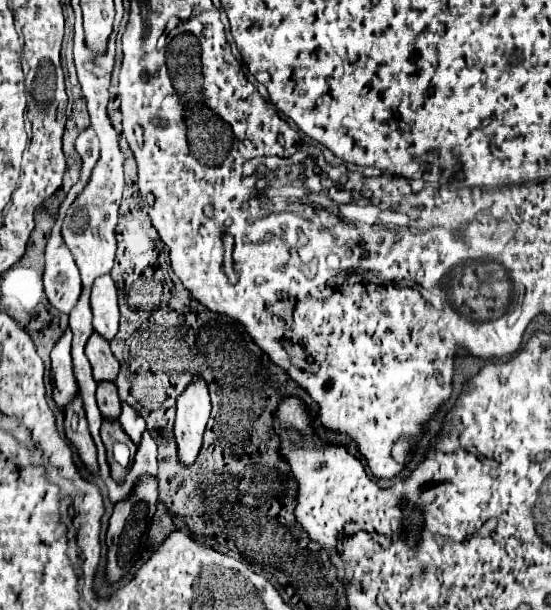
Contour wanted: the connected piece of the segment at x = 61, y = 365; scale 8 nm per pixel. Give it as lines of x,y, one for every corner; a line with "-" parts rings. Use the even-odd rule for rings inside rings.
67,327
51,351
53,399
59,409
63,409
63,405
67,405
67,401
71,401
71,397
77,393
77,381
75,381
75,371
71,363
71,339
73,339
73,333

